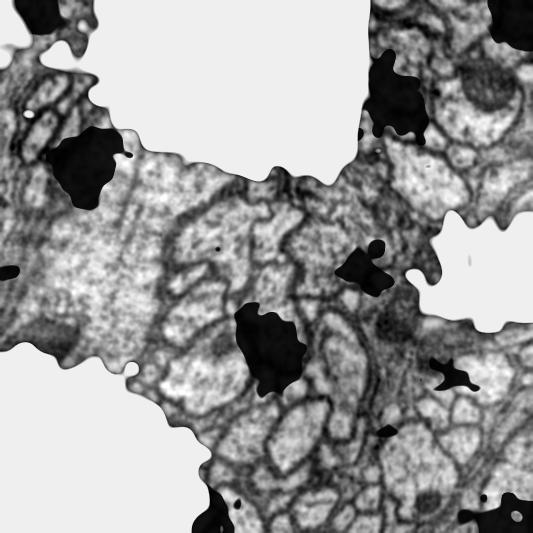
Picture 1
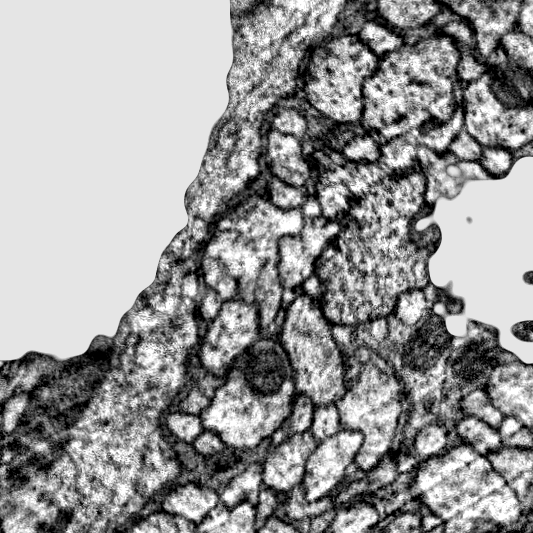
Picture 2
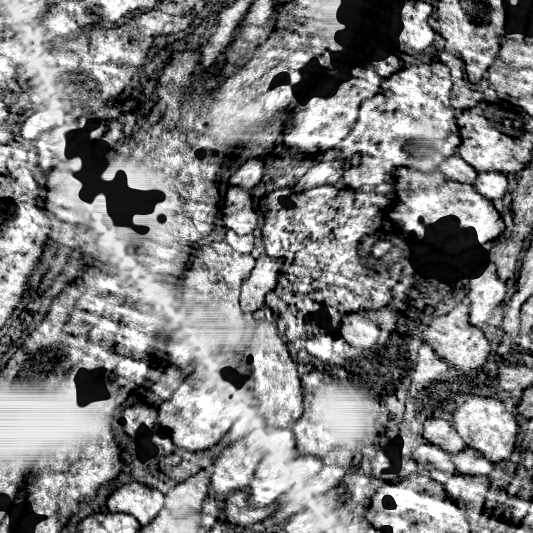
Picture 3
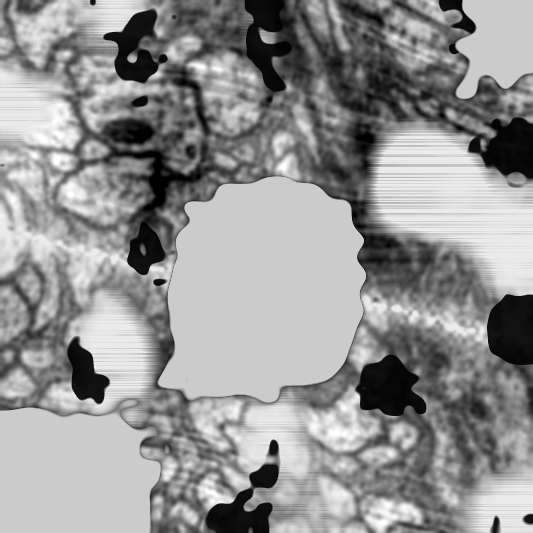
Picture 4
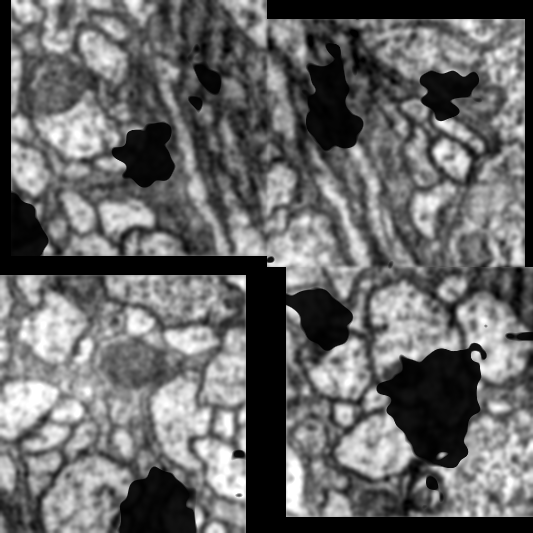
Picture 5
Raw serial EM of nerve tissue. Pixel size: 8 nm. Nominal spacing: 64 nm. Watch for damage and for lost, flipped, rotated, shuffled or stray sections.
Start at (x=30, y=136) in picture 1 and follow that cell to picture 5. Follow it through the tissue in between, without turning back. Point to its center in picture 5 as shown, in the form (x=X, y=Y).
(x=449, y=155)

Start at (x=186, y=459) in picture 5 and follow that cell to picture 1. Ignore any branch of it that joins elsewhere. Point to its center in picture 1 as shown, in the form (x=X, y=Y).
(x=337, y=364)

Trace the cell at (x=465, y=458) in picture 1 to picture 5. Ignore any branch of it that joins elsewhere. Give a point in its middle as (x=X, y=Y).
(x=42, y=469)

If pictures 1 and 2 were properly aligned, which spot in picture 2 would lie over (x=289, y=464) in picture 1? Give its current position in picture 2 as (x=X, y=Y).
(x=326, y=487)

